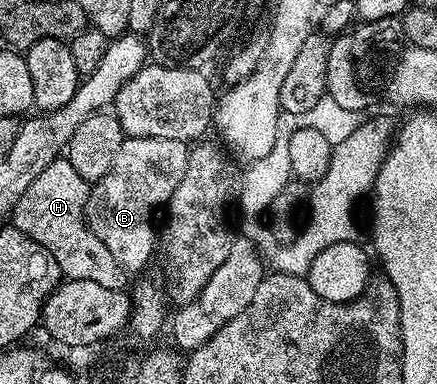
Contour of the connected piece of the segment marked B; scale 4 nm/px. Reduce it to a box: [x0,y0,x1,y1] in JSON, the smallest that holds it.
[87,137,188,270]

